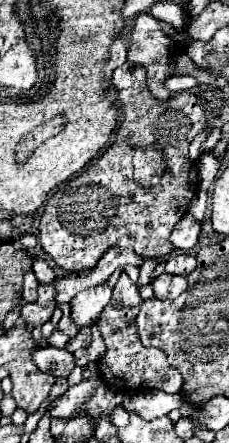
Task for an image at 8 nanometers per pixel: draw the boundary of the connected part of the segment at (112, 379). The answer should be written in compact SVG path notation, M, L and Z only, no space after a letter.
M126 273L120 275L110 303L104 307L98 319L98 331L106 343L106 353L98 359L100 377L108 385L116 385L126 391L134 389L160 389L166 393L180 393L182 389L182 375L176 369L170 369L166 355L160 349L148 349L140 343L138 329L136 329L136 315L140 313L140 295L138 287L128 279Z

